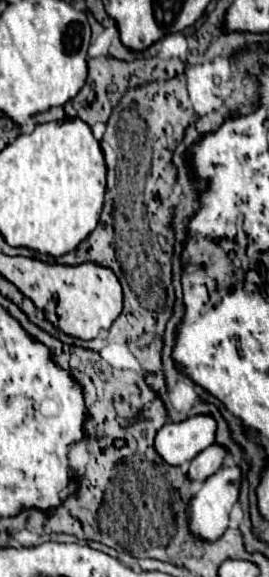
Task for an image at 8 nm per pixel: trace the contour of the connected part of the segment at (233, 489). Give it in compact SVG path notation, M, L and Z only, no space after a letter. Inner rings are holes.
M229 466L209 476L191 500L191 530L199 538L219 538L229 526L231 506L239 498L241 468Z

